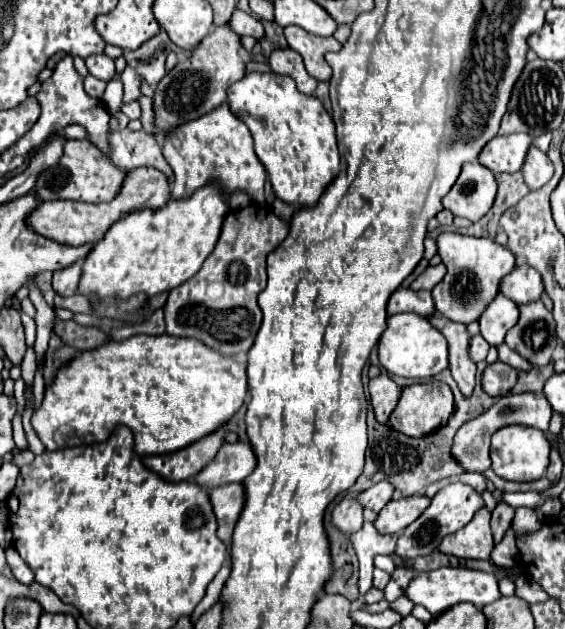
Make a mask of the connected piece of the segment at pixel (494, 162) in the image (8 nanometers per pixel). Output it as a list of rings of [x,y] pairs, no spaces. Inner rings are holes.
[[[514,133],[508,137],[498,135],[486,143],[478,161],[494,173],[516,173],[522,169],[532,143],[534,137],[526,133]]]

